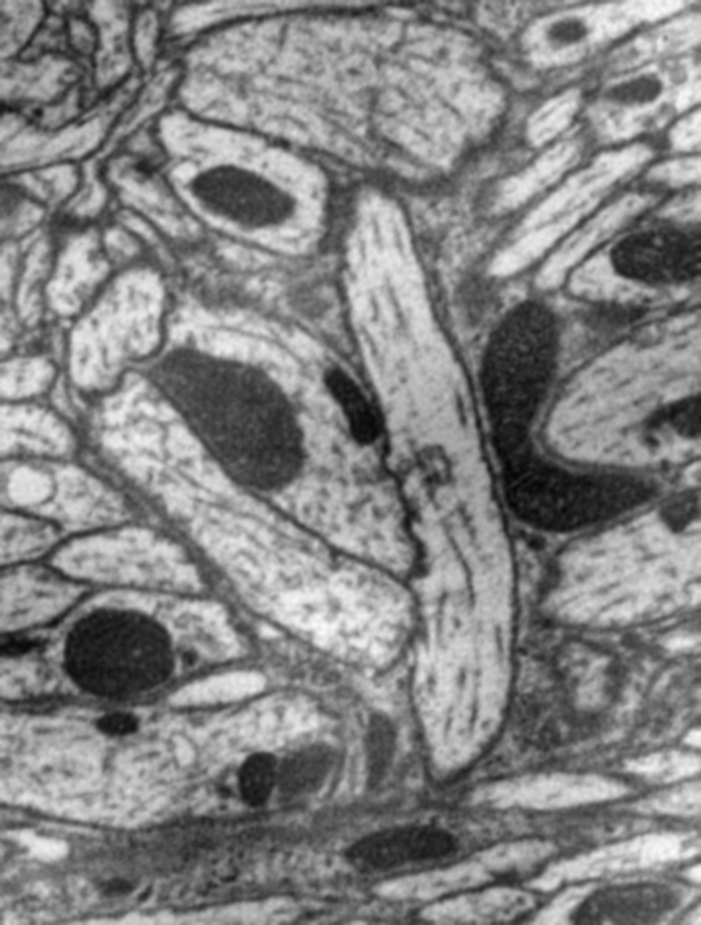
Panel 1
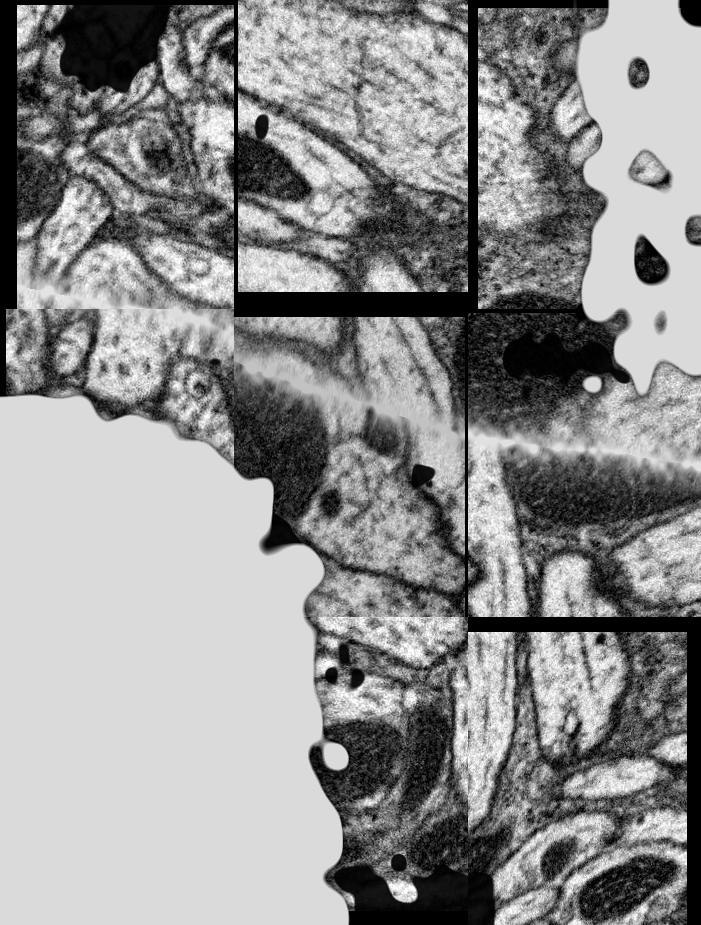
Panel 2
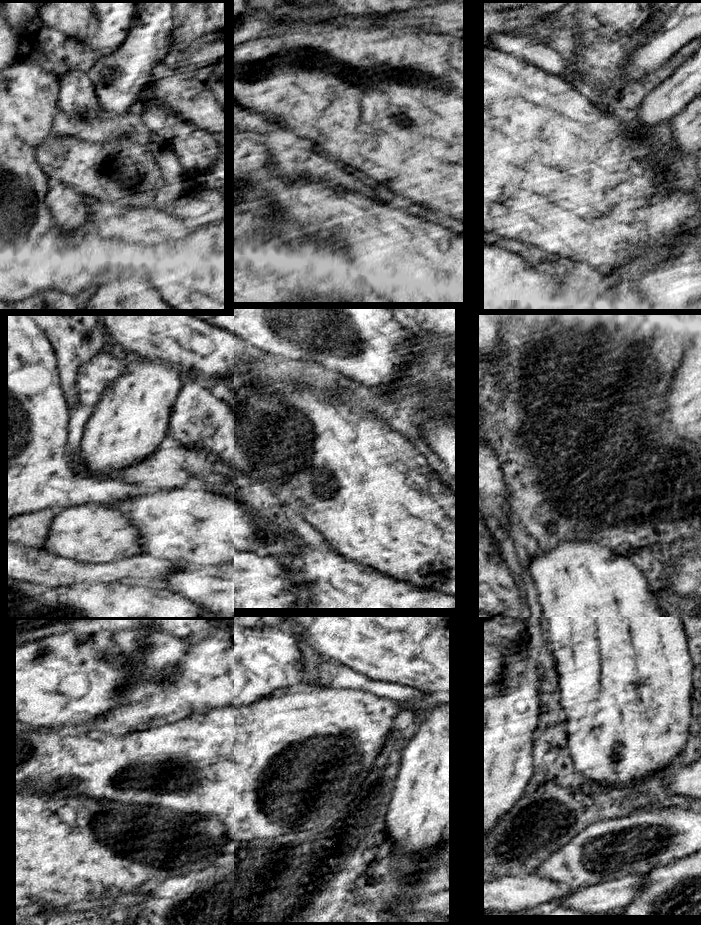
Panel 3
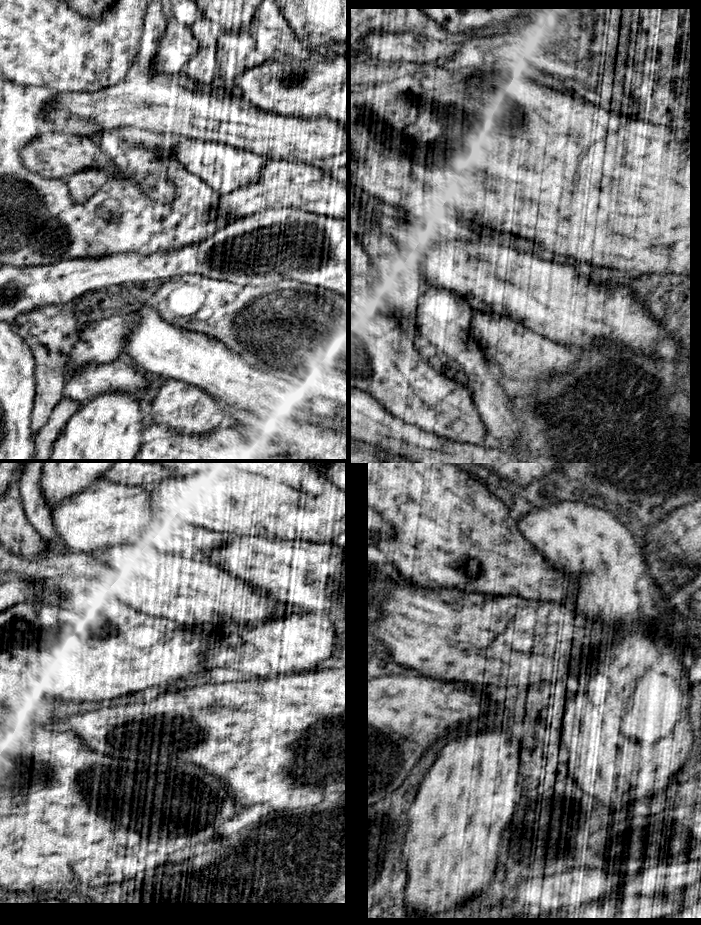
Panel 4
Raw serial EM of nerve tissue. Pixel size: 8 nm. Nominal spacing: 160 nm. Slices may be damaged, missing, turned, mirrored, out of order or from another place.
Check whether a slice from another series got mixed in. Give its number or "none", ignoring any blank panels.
none

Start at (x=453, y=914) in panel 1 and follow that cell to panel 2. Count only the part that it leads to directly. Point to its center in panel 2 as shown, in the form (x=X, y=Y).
(x=525, y=908)

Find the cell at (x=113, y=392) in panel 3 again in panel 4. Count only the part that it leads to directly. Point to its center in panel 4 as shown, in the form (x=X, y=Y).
(x=104, y=439)

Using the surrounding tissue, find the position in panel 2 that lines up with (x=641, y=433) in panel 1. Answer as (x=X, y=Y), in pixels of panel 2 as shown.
(x=642, y=434)

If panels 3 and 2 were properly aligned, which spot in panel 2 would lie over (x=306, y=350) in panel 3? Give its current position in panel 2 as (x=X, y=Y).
(x=298, y=360)

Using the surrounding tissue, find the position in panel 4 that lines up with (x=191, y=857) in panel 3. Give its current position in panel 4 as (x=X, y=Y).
(x=165, y=822)

